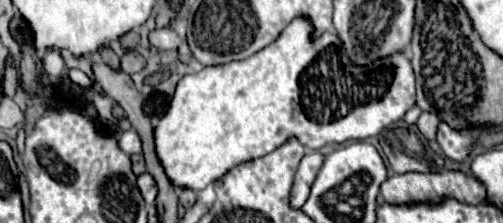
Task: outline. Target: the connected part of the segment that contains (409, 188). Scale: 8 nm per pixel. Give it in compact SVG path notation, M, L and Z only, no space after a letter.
M460 170L394 174L380 186L380 190L388 204L406 204L406 200L434 200L434 196L454 196L466 204L478 204L478 200L486 200L486 186L472 174L464 174Z

